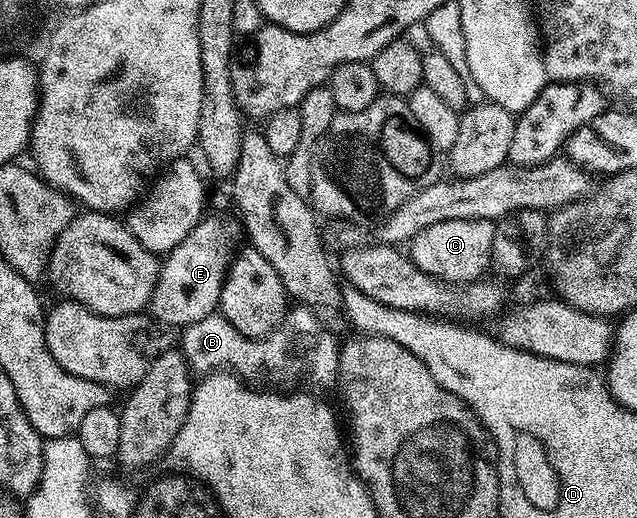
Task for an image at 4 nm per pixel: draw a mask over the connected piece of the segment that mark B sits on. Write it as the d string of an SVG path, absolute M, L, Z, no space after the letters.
M297 306L289 310L284 323L272 335L261 339L245 337L223 315L214 314L207 318L199 318L199 322L191 322L187 327L180 329L181 344L179 350L185 355L185 361L190 369L197 374L208 374L218 370L229 369L242 378L249 376L278 376L281 380L297 380L304 374L313 384L325 388L335 380L335 344L329 336L317 336L317 328L313 325L314 313L308 307Z

